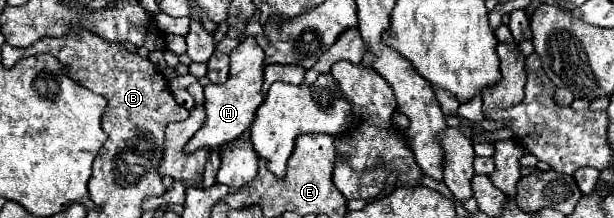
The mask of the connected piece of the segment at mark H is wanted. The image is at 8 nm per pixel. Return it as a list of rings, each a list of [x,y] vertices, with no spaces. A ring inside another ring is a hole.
[[[253,37],[241,41],[231,53],[231,69],[229,79],[223,85],[209,83],[205,87],[205,123],[185,145],[185,153],[195,153],[197,149],[217,149],[231,141],[235,141],[253,121],[257,107],[263,101],[261,85],[263,85],[263,49],[255,43]]]

